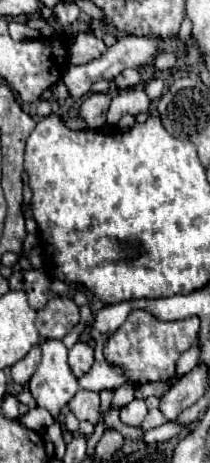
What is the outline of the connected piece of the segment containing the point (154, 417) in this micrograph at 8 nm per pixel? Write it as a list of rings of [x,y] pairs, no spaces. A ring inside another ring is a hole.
[[[151,409],[149,413],[147,413],[147,417],[145,417],[145,421],[139,425],[143,431],[149,431],[149,429],[155,429],[155,427],[159,427],[159,425],[163,425],[163,423],[167,423],[167,419],[163,417],[163,413],[159,411],[159,409]]]

